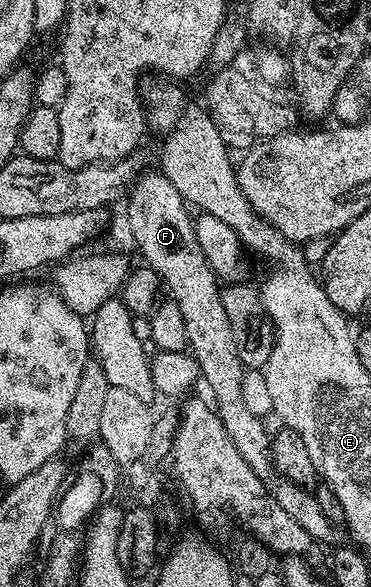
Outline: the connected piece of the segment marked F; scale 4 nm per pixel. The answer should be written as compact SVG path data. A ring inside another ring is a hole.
M162 171L146 173L136 180L125 198L127 225L131 228L131 237L135 240L140 255L147 260L146 268L151 268L163 280L164 287L171 292L168 293L170 300L181 307L189 352L200 365L205 383L207 381L212 395L215 396L214 408L225 431L229 431L229 439L233 439L233 447L237 447L237 451L241 451L241 459L245 459L245 463L253 467L253 475L269 482L273 499L277 499L281 508L304 531L309 531L312 542L324 541L330 547L346 542L343 540L348 539L348 530L342 524L330 521L321 511L321 506L310 488L287 481L278 475L273 476L269 452L272 434L269 429L267 433L263 426L266 425L264 418L253 415L253 411L245 407L245 399L241 399L241 379L245 366L237 355L237 343L233 343L233 326L229 324L229 318L225 316L225 306L221 304L221 282L213 267L209 267L209 259L205 259L201 245L197 243L192 210Z

